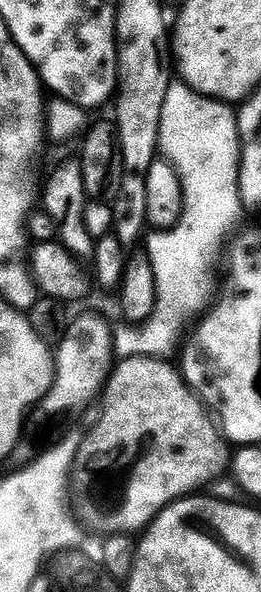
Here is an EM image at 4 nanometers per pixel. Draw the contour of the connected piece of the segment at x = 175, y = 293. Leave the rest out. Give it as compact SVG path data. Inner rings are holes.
M182 81L168 84L161 109L159 151L168 163L179 168L185 209L175 227L146 236L145 254L155 278L155 308L142 325L114 328L115 354L119 357L176 354L192 315L200 316L212 304L216 294L211 277L215 262L218 259L220 262L225 244L236 234L239 218L245 214L239 197L241 144L235 128L235 113L228 104L197 94Z

